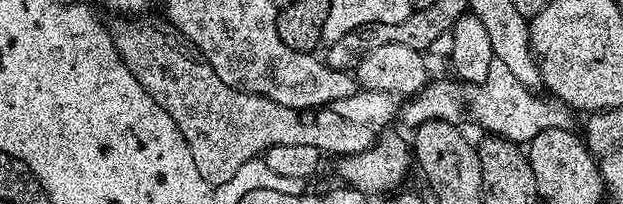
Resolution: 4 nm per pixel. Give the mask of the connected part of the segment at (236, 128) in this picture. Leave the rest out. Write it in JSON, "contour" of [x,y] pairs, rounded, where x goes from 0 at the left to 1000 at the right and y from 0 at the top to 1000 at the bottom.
{"contour":[[[197,78],[185,113],[177,113],[178,191],[194,275],[194,294],[220,373],[226,431],[271,549],[271,569],[284,608],[284,627],[302,706],[303,745],[310,755],[316,828],[334,897],[345,917],[369,882],[374,853],[396,789],[414,779],[424,735],[445,706],[502,706],[514,745],[525,735],[536,765],[586,745],[602,696],[605,647],[599,627],[586,627],[562,588],[541,569],[530,529],[514,534],[498,569],[488,569],[470,529],[457,529],[457,510],[445,510],[416,461],[395,461],[390,441],[377,441],[342,333],[327,304],[324,279],[289,172],[273,108],[238,78]]]}

